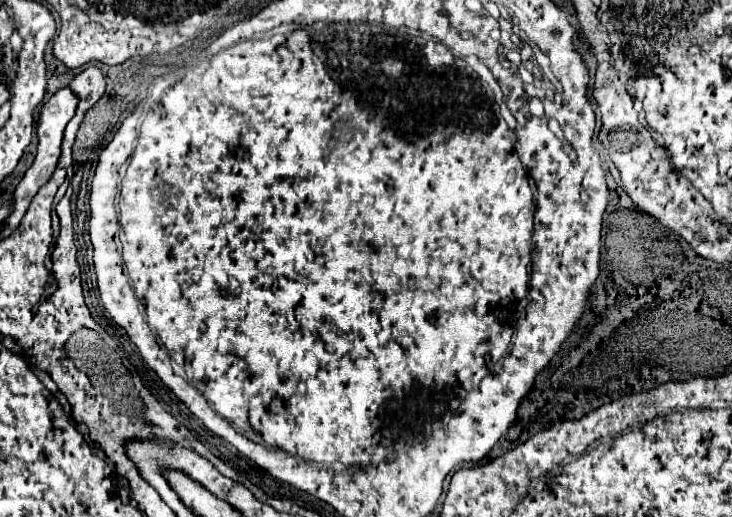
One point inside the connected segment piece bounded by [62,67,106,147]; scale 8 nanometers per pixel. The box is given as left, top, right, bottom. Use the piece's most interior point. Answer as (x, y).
(89, 86)

